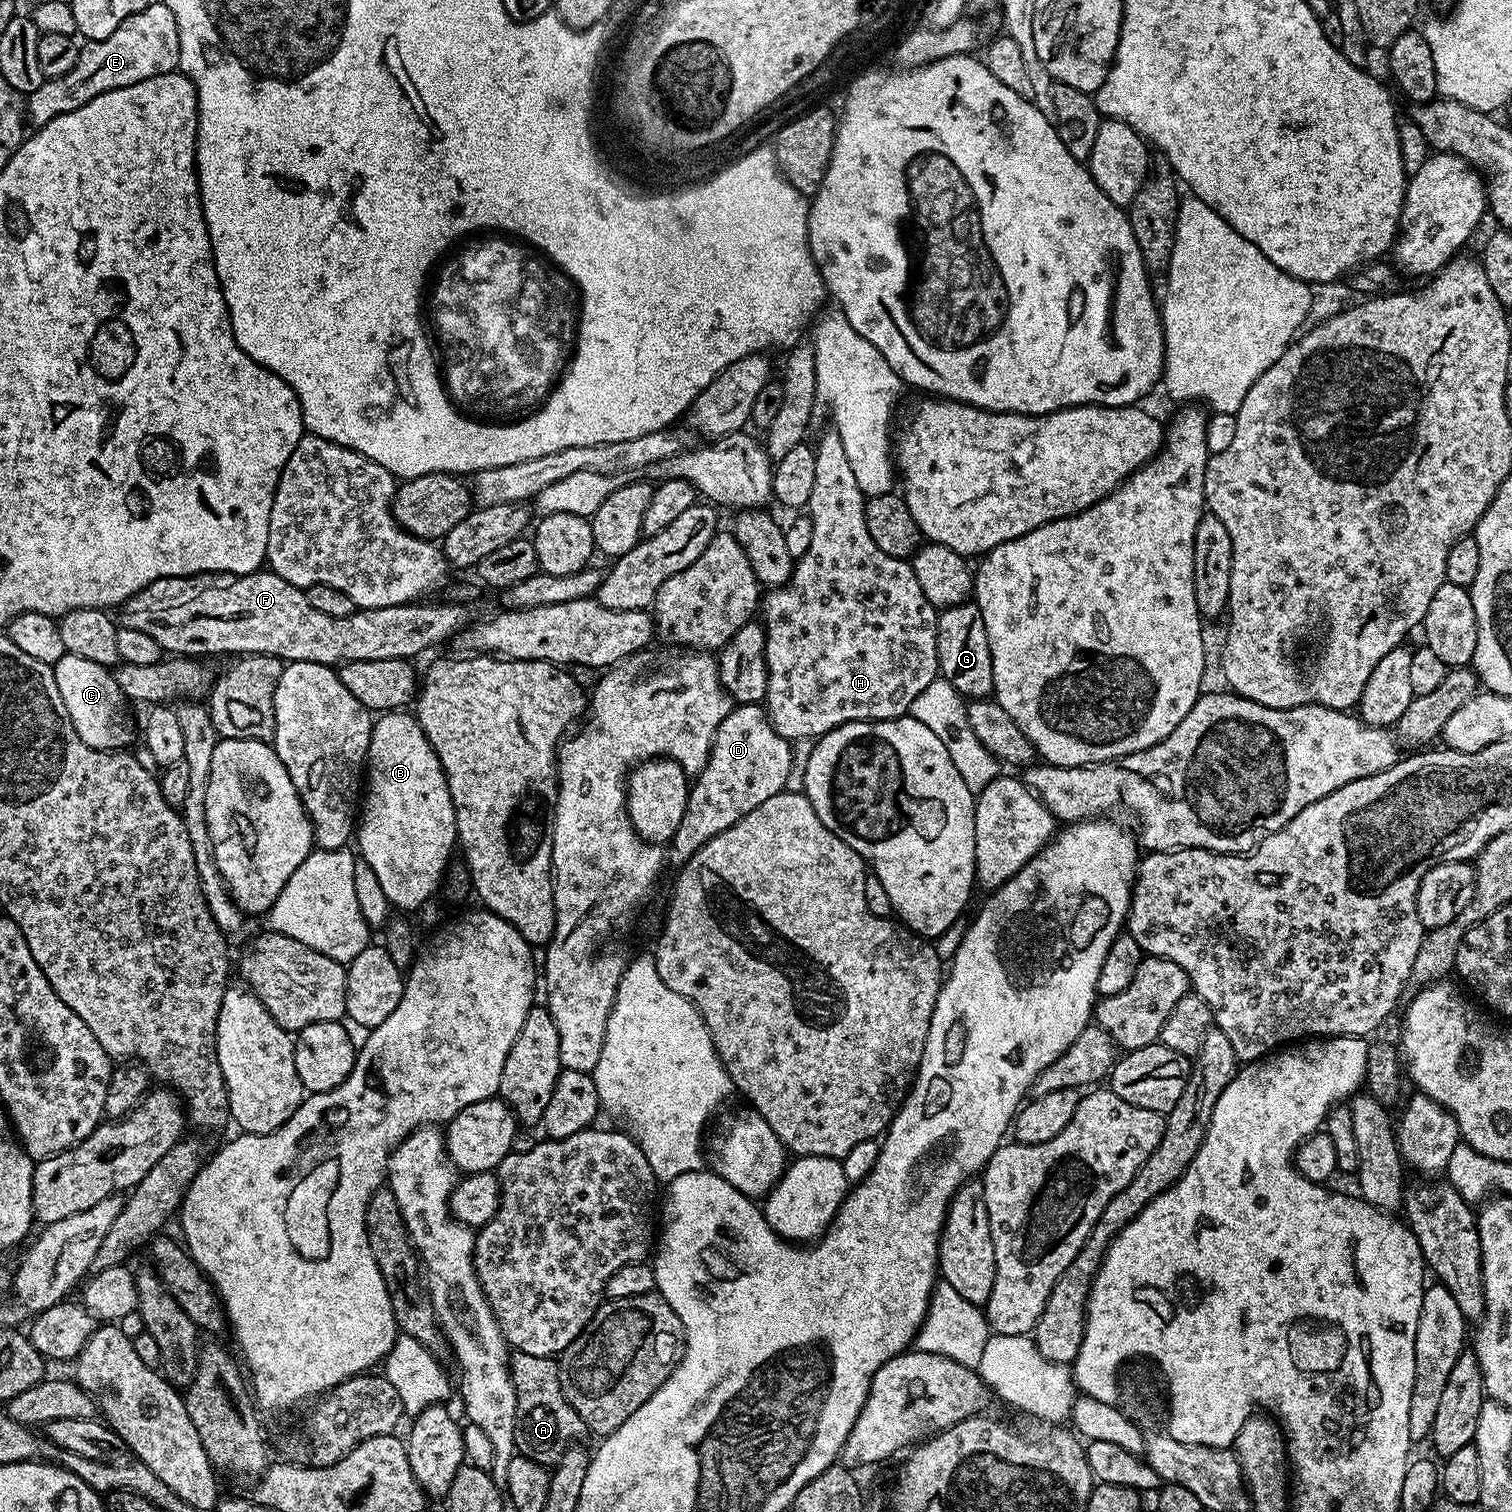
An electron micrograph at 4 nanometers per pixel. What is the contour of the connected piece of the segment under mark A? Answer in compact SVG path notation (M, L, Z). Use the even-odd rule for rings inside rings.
M513 1351L508 1366L516 1391L517 1453L545 1466L555 1466L562 1454L577 1443L586 1429L582 1418L562 1394L560 1365L553 1357Z

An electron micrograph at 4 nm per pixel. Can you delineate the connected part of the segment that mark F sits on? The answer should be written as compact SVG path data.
M261 570L245 576L237 576L227 581L229 584L216 584L213 588L204 588L200 593L180 601L178 604L164 604L158 608L134 606L128 602L119 609L118 620L130 630L142 630L142 634L158 642L161 653L176 658L208 658L204 656L228 656L243 654L246 656L276 656L285 662L318 662L329 666L339 666L346 662L359 660L381 660L398 658L407 660L416 658L419 652L427 648L436 648L439 644L451 641L463 628L469 627L477 619L478 613L468 602L443 602L444 604L422 604L413 602L386 606L385 608L362 608L351 612L349 616L334 618L314 610L310 606L304 589L286 582L277 572Z

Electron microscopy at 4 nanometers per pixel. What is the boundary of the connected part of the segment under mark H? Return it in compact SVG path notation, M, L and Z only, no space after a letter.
M829 430L820 436L820 441L814 444L816 457L814 458L814 490L810 490L810 498L806 505L807 515L812 517L814 538L810 538L810 546L806 554L802 554L794 564L792 577L781 588L765 591L762 596L762 623L766 634L766 666L768 667L768 695L766 697L766 711L768 721L780 736L789 742L796 739L819 738L830 730L842 726L846 722L855 720L897 720L899 716L909 715L914 698L930 686L938 678L938 638L936 637L936 617L938 610L922 594L922 586L918 586L918 578L914 574L908 560L899 560L890 554L882 554L878 550L878 542L870 538L870 530L866 530L866 514L864 513L864 491L858 486L858 478L854 478L854 469L850 467L850 458L846 454L846 446L842 446L839 432Z

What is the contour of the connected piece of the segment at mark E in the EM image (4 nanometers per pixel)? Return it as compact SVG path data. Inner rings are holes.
M149 2L146 10L138 10L138 14L126 18L126 22L122 22L122 26L114 30L110 38L87 41L81 47L78 62L74 62L74 67L68 73L53 80L45 80L38 90L27 93L27 119L31 123L33 120L36 126L45 124L58 118L58 114L86 106L86 102L98 98L98 94L142 82L158 74L177 71L179 66L178 22L174 22L174 14L170 14L166 6Z

